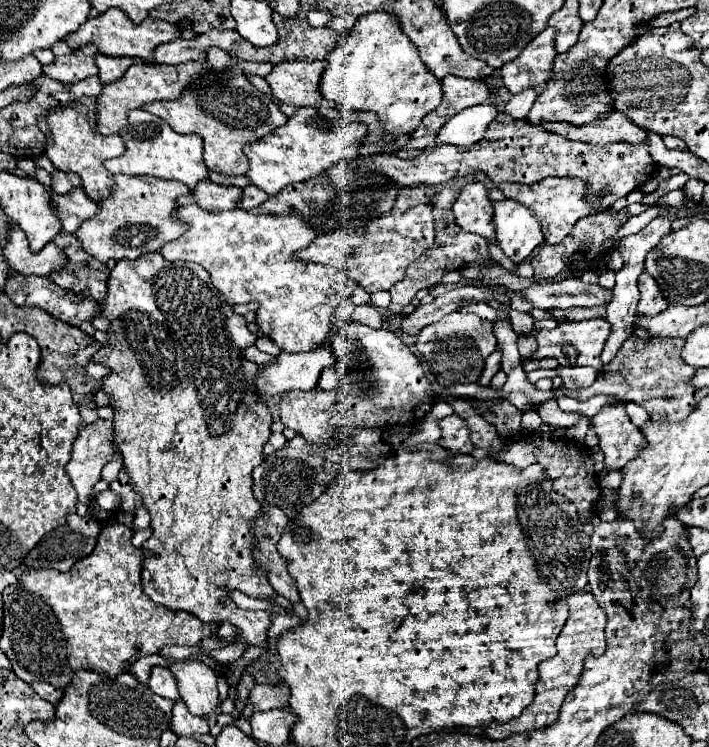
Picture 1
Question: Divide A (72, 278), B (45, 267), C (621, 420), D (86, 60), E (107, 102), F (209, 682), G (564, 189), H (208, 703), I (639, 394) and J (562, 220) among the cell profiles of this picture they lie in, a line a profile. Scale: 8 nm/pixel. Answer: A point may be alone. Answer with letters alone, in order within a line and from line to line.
A
B
C
D
E
F H
G J
I

